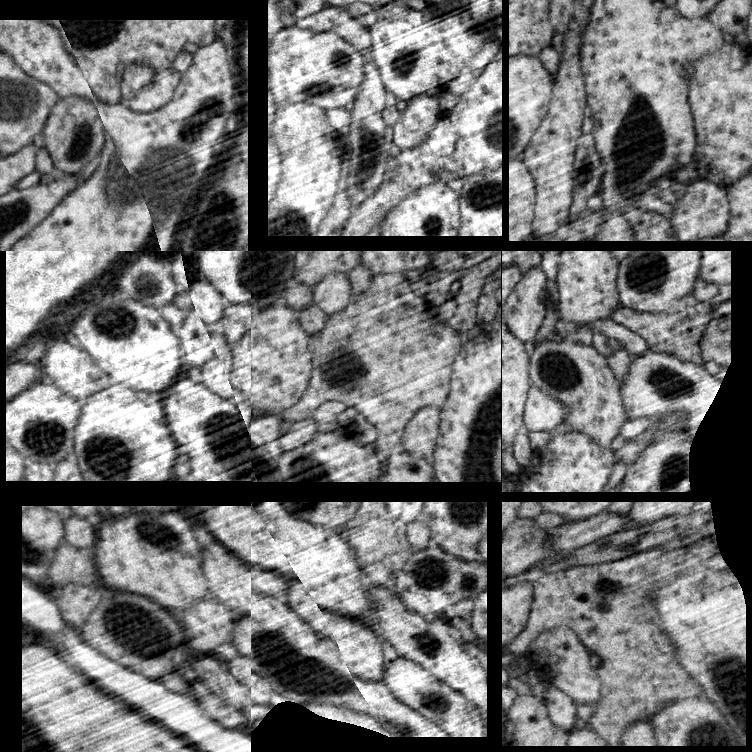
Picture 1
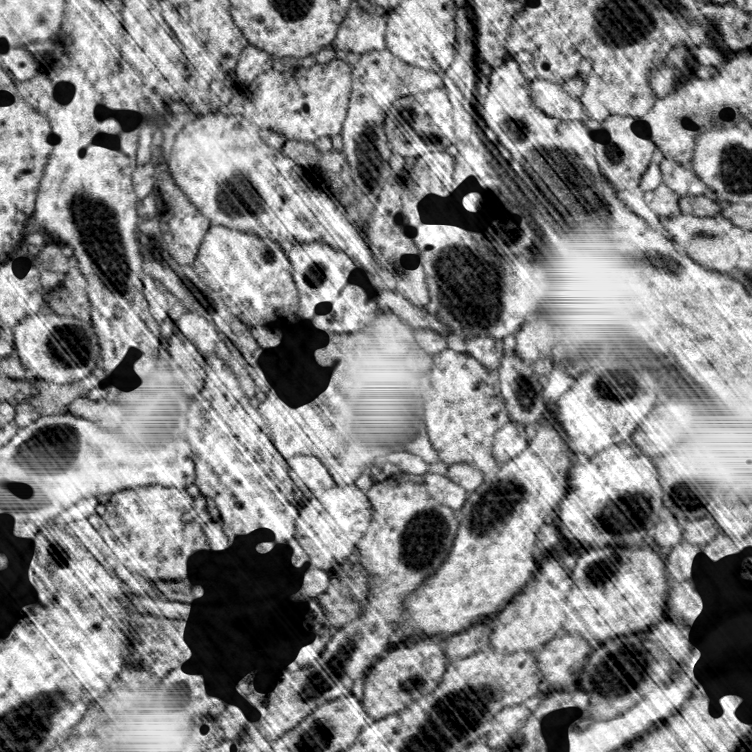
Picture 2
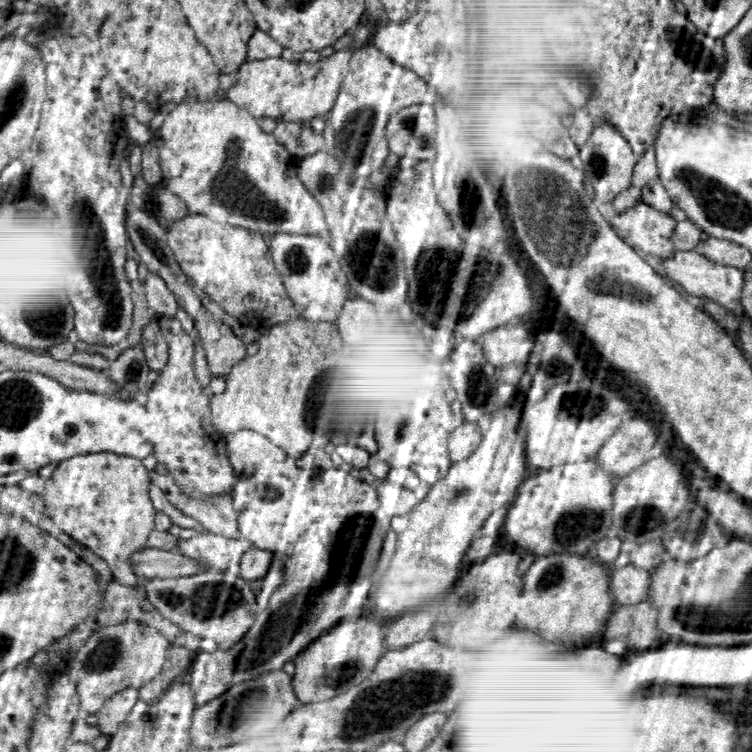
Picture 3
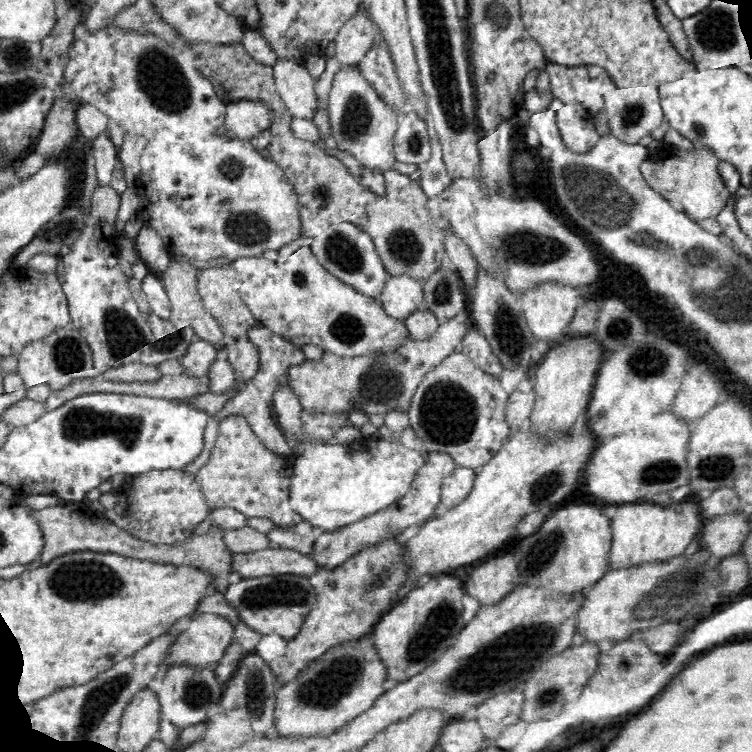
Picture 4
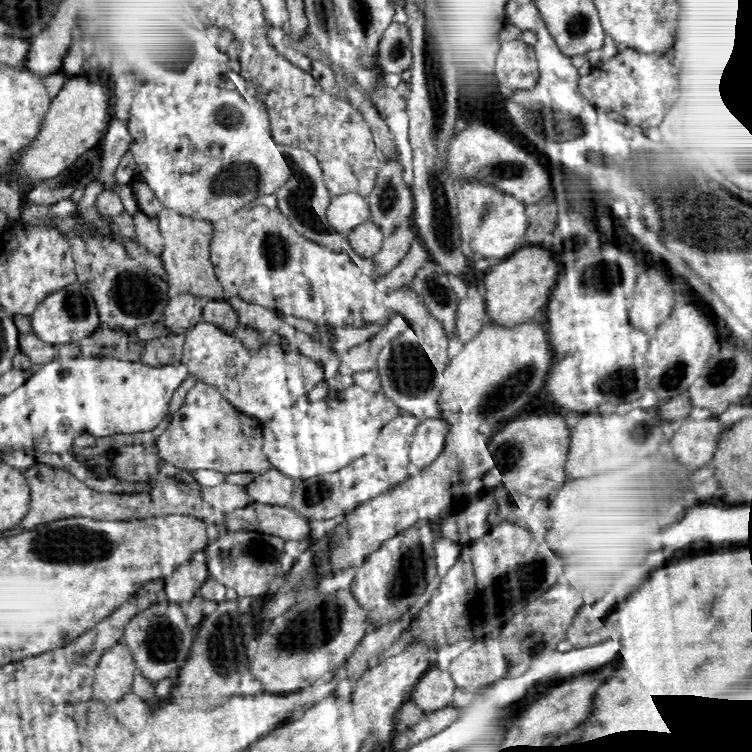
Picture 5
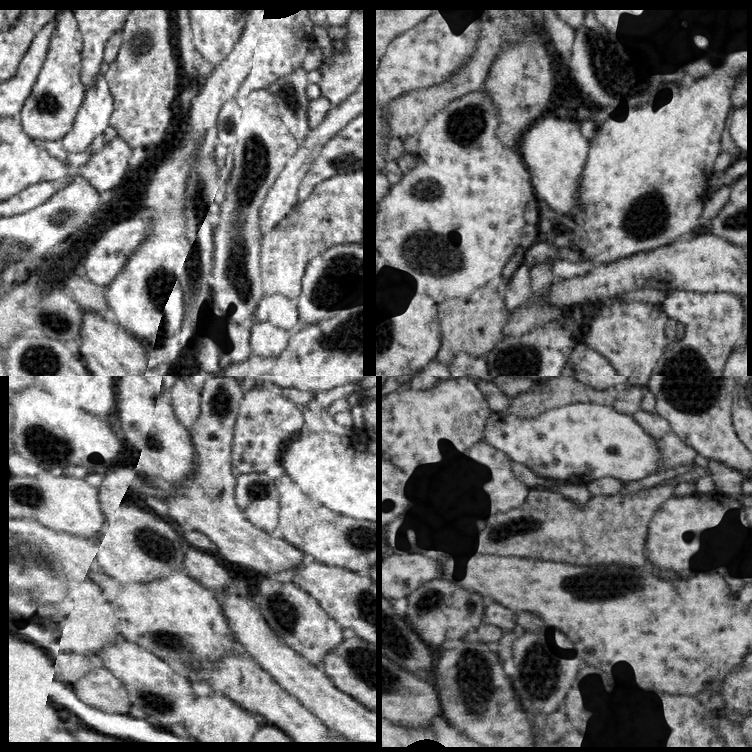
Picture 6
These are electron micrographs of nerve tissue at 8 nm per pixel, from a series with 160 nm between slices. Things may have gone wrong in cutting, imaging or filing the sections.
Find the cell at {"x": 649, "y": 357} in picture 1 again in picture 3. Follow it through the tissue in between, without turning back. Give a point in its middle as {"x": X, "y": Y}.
{"x": 18, "y": 420}

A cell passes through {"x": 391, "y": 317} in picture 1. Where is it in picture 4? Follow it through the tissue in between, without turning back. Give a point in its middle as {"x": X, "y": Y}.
{"x": 332, "y": 385}

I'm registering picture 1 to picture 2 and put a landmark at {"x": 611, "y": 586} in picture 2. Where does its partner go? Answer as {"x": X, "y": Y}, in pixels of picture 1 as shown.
{"x": 135, "y": 545}

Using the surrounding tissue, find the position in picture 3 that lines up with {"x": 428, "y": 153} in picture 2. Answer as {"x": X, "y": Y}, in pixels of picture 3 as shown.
{"x": 410, "y": 151}

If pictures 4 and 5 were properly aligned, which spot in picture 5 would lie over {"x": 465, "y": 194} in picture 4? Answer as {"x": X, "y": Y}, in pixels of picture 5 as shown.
{"x": 403, "y": 116}

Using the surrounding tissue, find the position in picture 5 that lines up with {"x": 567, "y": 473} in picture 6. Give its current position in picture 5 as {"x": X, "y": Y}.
{"x": 121, "y": 432}

